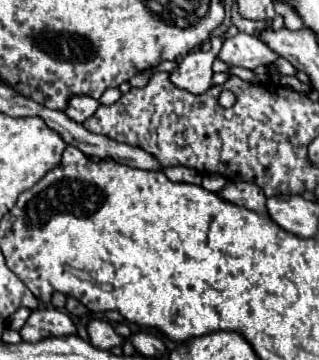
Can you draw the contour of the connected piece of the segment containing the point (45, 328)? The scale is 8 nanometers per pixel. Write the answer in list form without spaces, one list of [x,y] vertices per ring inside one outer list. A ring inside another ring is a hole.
[[[47,306],[45,309],[33,310],[28,322],[20,330],[20,336],[24,342],[38,342],[46,336],[52,336],[52,330],[54,330],[54,336],[76,334],[76,328],[68,314]]]

